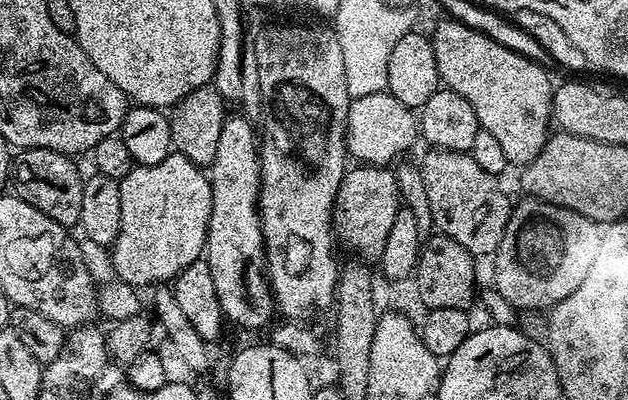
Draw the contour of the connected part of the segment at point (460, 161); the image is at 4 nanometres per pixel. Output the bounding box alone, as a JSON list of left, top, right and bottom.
[420,149,512,256]

